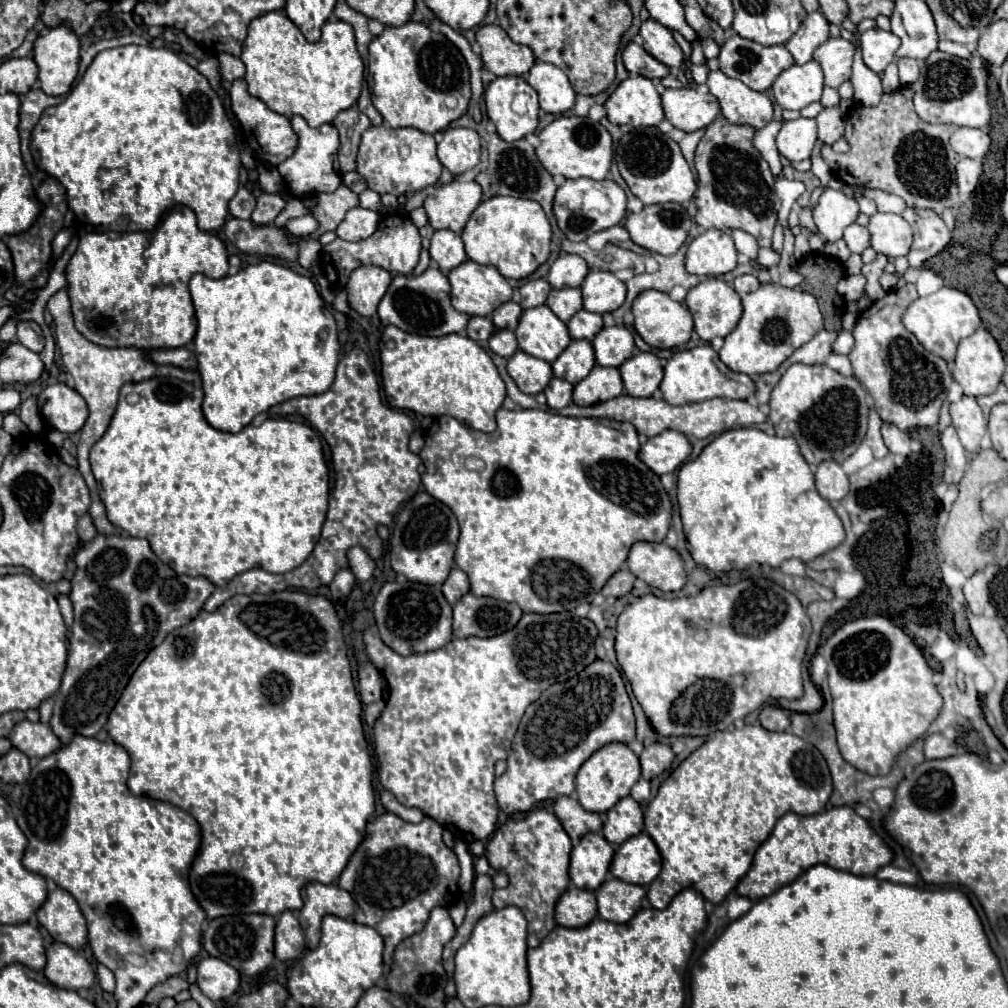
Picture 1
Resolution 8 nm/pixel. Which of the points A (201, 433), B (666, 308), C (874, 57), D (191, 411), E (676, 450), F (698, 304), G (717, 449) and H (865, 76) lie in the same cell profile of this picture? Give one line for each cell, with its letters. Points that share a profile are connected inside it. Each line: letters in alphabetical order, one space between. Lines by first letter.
A D
B
C
E
F
G
H

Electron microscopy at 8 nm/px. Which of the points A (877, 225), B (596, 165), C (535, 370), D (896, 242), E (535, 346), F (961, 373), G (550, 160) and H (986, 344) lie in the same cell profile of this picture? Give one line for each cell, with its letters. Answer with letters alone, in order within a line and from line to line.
A D
B G
C
E
F H

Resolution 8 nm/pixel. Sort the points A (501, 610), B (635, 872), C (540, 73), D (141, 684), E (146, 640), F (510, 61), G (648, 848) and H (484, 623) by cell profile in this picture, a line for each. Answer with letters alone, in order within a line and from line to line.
A H
B G
C
D
E
F

